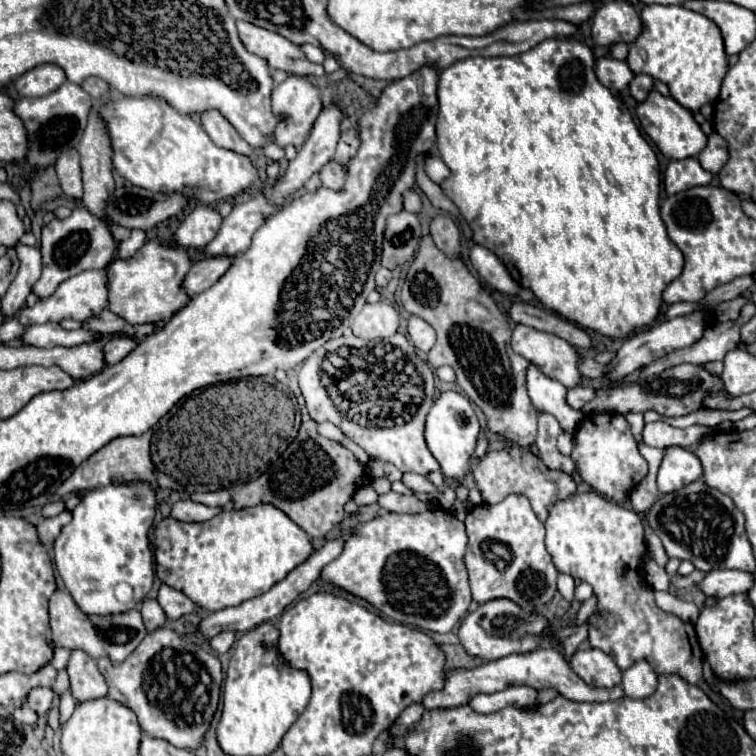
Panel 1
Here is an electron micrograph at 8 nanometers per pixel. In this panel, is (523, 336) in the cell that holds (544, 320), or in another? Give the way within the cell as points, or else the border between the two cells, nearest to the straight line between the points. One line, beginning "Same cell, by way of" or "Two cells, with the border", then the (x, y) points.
Two cells, with the border (514, 324), (527, 325), (528, 327), (556, 335), (556, 337), (561, 337), (574, 345), (574, 347), (577, 347), (581, 352)

